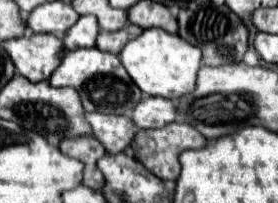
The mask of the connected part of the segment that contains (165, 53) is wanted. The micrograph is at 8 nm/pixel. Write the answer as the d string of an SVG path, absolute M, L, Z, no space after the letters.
M149 28L135 40L127 42L119 58L133 82L141 88L141 92L169 100L177 100L189 94L195 88L197 70L201 68L201 50L185 42L181 36L169 34L161 28Z

